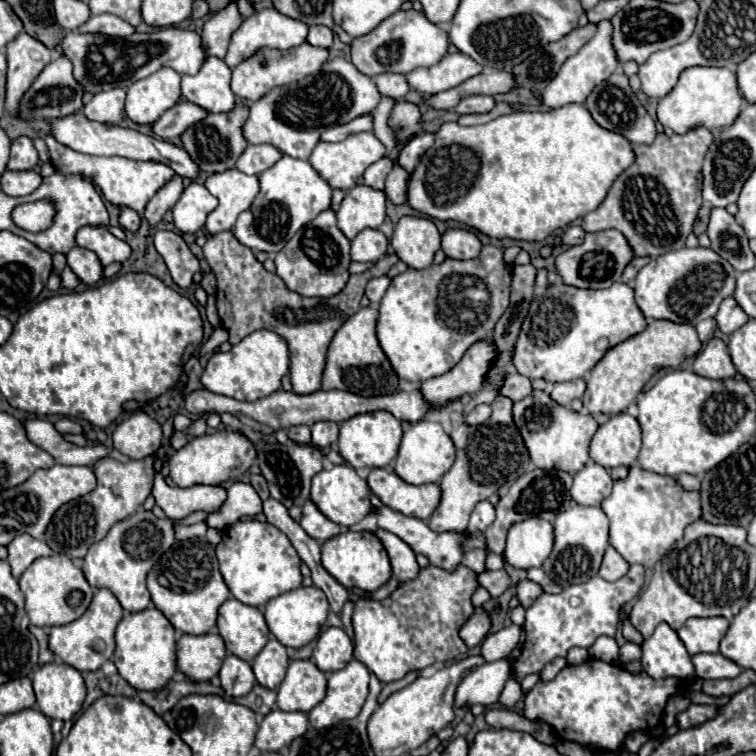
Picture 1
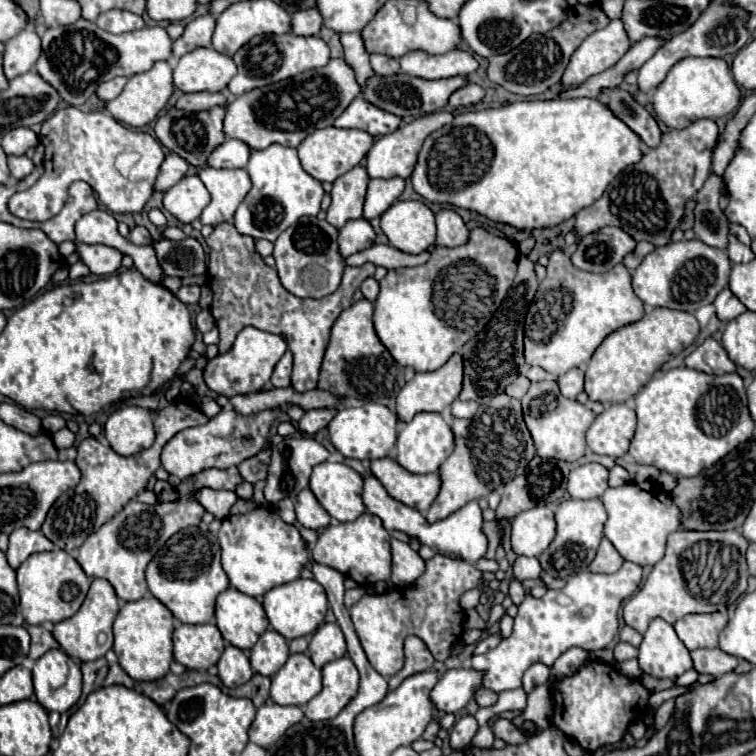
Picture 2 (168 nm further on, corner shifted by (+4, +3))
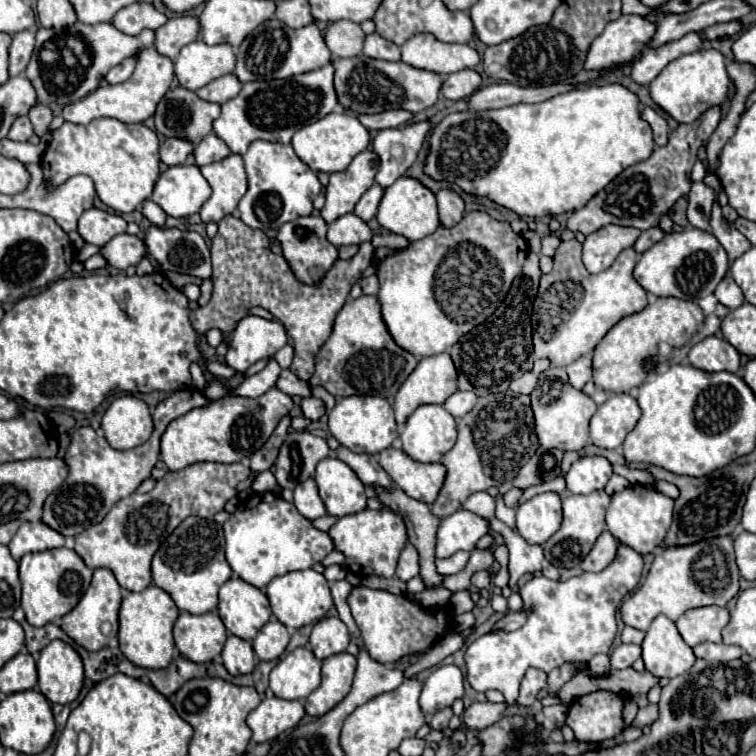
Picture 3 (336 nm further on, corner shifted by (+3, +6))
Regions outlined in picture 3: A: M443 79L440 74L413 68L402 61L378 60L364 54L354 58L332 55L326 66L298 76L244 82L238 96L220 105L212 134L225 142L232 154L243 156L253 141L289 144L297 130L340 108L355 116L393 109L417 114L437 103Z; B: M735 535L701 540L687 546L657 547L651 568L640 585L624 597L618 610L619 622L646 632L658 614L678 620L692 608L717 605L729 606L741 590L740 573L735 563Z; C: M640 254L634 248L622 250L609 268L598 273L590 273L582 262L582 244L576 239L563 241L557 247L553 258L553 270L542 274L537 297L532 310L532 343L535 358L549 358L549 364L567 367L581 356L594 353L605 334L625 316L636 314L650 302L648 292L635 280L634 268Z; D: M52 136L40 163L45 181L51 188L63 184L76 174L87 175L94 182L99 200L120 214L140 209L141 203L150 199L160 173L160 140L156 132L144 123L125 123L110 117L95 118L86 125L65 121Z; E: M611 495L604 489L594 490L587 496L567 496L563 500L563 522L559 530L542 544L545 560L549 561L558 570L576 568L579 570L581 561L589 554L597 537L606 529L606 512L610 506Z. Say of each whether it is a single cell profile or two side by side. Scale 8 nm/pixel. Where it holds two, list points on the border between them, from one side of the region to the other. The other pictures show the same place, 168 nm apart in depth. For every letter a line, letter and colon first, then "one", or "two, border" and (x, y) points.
A: two, border (330, 62), (333, 69), (332, 85), (340, 107)
B: one
C: one
D: one
E: one

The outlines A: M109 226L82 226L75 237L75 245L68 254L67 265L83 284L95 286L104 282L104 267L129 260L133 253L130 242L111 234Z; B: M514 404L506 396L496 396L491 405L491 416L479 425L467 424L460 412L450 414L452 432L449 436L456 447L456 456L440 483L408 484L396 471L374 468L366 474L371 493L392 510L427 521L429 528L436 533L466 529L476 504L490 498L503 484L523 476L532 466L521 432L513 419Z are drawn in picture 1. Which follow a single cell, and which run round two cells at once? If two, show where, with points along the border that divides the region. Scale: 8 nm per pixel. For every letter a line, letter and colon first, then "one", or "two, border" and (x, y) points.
A: two, border (75, 245), (91, 249), (104, 266)
B: two, border (439, 483), (441, 492), (439, 503), (427, 521)

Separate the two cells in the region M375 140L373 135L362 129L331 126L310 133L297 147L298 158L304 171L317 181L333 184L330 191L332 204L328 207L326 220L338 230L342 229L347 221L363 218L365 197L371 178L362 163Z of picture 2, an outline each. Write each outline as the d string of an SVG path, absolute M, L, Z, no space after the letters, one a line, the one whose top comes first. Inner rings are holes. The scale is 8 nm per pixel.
M325 127L310 133L297 147L298 158L302 168L317 181L334 183L338 177L364 163L368 150L374 145L376 138L362 129L341 129Z
M359 164L334 181L330 191L332 204L327 210L328 223L340 230L347 221L363 218L370 179L364 164Z

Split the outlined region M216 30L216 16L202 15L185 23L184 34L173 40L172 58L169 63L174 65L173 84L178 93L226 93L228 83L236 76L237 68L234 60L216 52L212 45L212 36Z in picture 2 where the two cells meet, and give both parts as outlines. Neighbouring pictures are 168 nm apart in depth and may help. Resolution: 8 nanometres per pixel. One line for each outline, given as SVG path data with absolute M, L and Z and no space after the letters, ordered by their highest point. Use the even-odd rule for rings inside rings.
M212 14L202 15L185 23L184 34L173 40L172 58L169 63L177 64L180 57L190 53L199 47L208 48L212 45L212 36L216 30L216 16Z
M212 46L208 48L199 47L190 53L180 57L173 68L173 84L178 93L226 93L228 83L236 76L237 68L234 60L222 53L216 52Z

